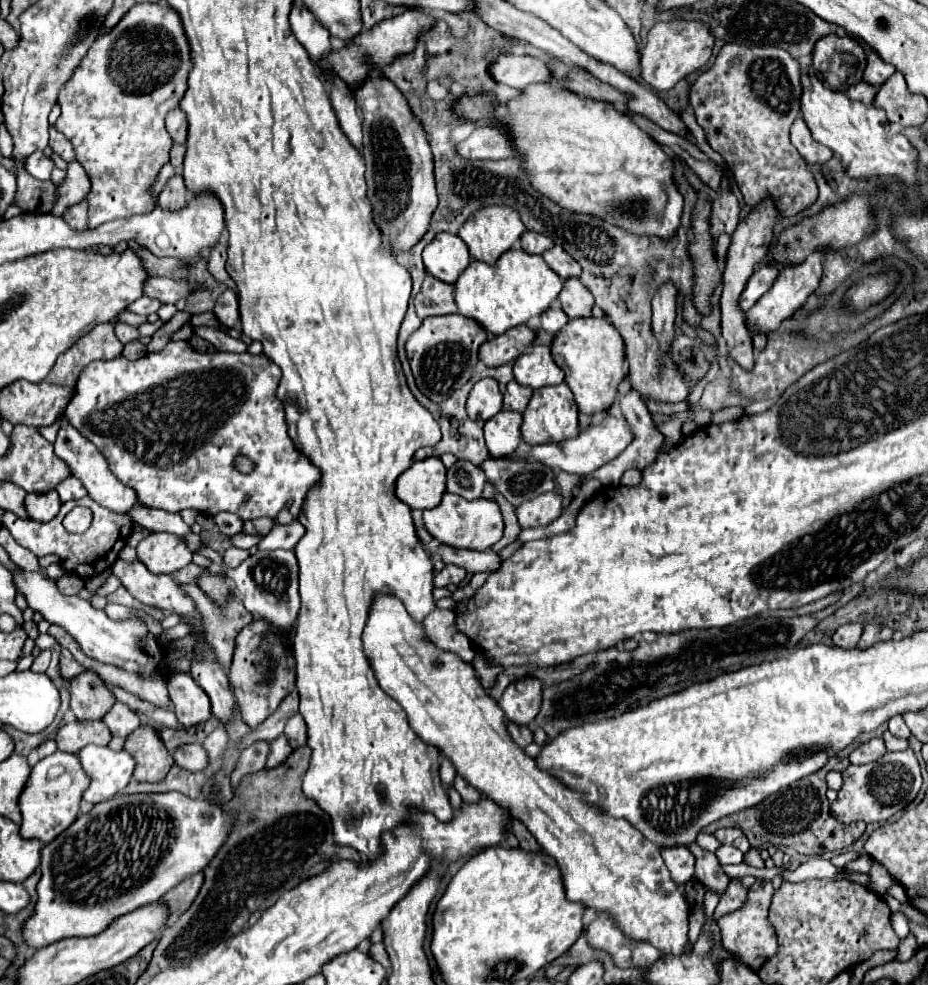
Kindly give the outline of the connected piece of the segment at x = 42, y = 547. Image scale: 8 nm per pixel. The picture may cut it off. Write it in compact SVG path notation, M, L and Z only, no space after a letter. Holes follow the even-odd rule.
M90 497L86 499L80 499L80 501L70 501L70 503L64 503L60 513L48 521L48 523L38 523L34 519L20 519L16 517L14 513L6 511L2 515L2 523L4 527L12 533L12 537L22 545L26 547L28 551L32 551L34 555L42 557L42 555L48 555L48 553L56 553L60 555L62 561L68 561L70 559L70 573L72 575L78 575L78 577L92 577L92 575L98 575L106 569L112 567L112 563L118 559L118 553L120 549L126 545L130 533L132 533L132 519L128 515L118 515L118 513L112 513L108 511L106 507L94 503ZM76 505L82 505L82 507L90 507L92 513L94 513L94 519L92 519L92 525L88 527L86 533L82 535L72 535L68 533L64 527L62 527L62 519L64 515L74 509Z

